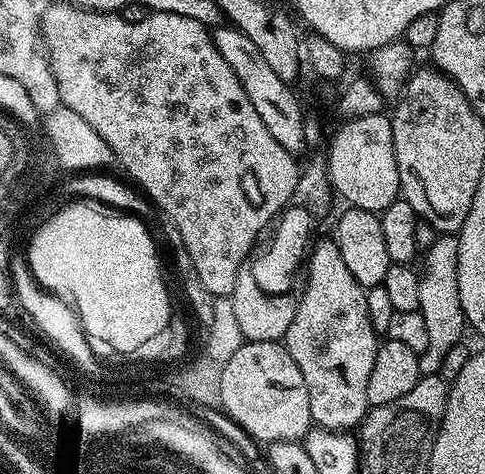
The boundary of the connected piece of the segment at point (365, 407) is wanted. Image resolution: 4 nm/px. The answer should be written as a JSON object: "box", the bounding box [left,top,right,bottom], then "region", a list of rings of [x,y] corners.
{"box":[283,238,379,433],"region":[[[329,238],[315,247],[307,257],[309,280],[305,292],[300,292],[295,319],[283,342],[295,365],[299,365],[299,373],[303,373],[314,424],[327,431],[349,433],[370,410],[367,381],[371,365],[375,365],[379,336],[373,330],[371,317],[367,317],[366,288],[351,277],[336,242]]]}

